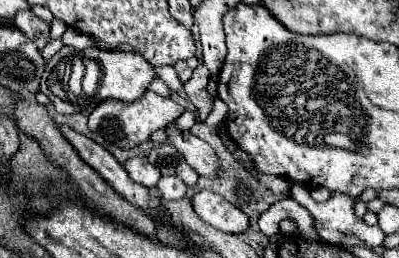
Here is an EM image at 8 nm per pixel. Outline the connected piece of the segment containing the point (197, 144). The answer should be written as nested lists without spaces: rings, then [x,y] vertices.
[[[170,124],[166,128],[166,132],[168,132],[168,138],[170,138],[172,146],[178,152],[182,152],[186,162],[200,176],[208,176],[208,178],[216,178],[218,176],[218,172],[220,172],[220,158],[216,156],[212,146],[208,146],[198,136],[192,136],[190,132],[180,132],[174,124]]]

